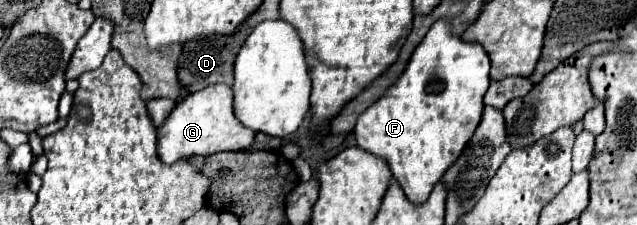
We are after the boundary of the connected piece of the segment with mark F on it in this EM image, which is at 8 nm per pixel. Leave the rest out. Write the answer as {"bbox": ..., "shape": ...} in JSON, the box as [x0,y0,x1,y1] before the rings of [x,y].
{"bbox":[354,20,490,204],"shape":[[[436,20],[412,52],[402,76],[358,116],[354,126],[356,142],[360,148],[384,158],[404,194],[414,204],[422,204],[474,134],[482,118],[482,98],[488,84],[490,58],[484,48],[456,36],[450,20]]]}

